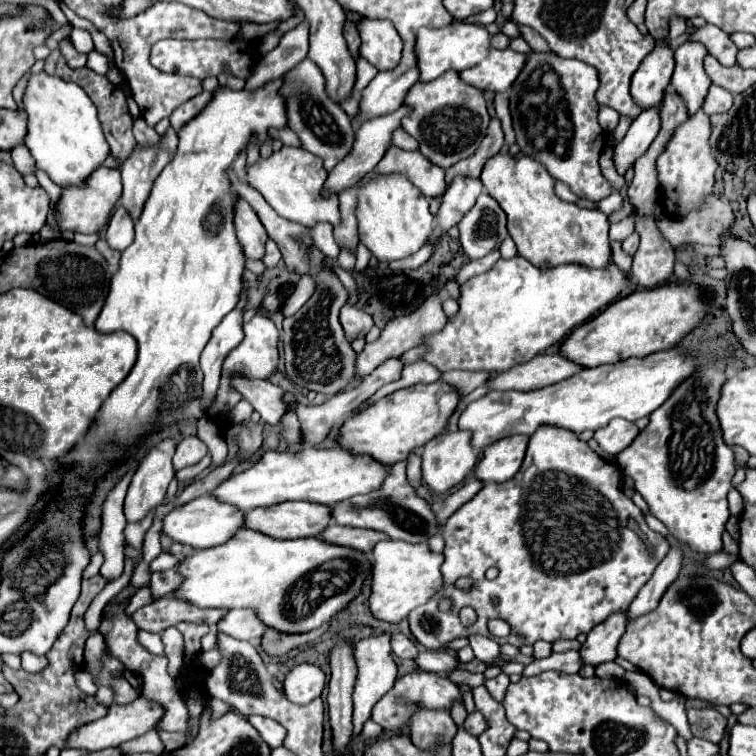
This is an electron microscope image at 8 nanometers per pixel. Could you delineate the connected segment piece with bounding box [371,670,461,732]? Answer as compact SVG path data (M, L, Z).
M411 672L405 674L403 678L399 678L395 682L395 686L375 704L371 718L381 726L381 728L389 728L395 732L401 732L407 728L407 722L411 718L413 712L423 710L423 708L451 708L453 700L461 700L459 688L457 684L453 684L447 676L441 674L431 674L431 672Z

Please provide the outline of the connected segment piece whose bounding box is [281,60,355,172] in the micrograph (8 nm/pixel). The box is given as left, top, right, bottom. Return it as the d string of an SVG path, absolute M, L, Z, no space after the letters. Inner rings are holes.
M311 60L299 62L291 72L287 72L281 94L287 98L289 128L299 136L299 140L303 142L303 148L319 156L325 164L325 170L331 172L335 164L341 162L353 150L355 130L353 130L351 118L341 110L339 104L335 104L325 94L325 78L321 70Z

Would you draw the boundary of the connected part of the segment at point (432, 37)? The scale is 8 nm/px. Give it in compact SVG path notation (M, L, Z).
M453 22L443 28L423 28L417 32L415 42L415 54L419 58L419 72L421 80L435 80L445 70L465 70L475 64L479 64L489 54L489 32L479 24L467 24L467 22Z

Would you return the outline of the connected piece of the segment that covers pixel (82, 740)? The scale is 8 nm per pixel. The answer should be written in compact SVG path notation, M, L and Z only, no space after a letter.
M137 698L135 702L127 704L127 706L117 706L113 704L107 714L95 722L83 724L79 728L75 728L69 736L67 736L67 748L81 748L81 750L103 750L103 748L113 748L113 746L121 746L123 742L129 742L133 738L143 736L145 732L153 730L157 726L157 722L163 716L163 708L155 702L149 702L145 698Z

